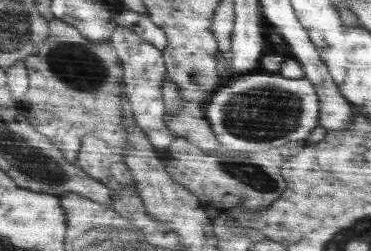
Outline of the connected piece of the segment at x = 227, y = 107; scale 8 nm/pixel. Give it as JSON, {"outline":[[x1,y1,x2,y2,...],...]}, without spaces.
{"outline":[[252,71,243,75,228,77,225,83,213,92,203,117,207,119,216,140,225,150,234,152,261,152,288,144,288,142,306,141,312,129,319,126,320,98,316,86,306,77,291,79,278,72]]}

